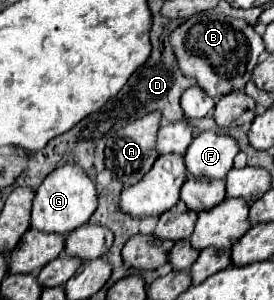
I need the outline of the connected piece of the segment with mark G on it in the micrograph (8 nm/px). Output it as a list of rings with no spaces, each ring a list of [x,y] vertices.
[[[62,165],[56,171],[52,171],[36,191],[32,207],[32,227],[48,233],[68,235],[76,227],[88,223],[96,207],[98,207],[98,191],[94,181],[86,175],[86,171],[80,165]]]

